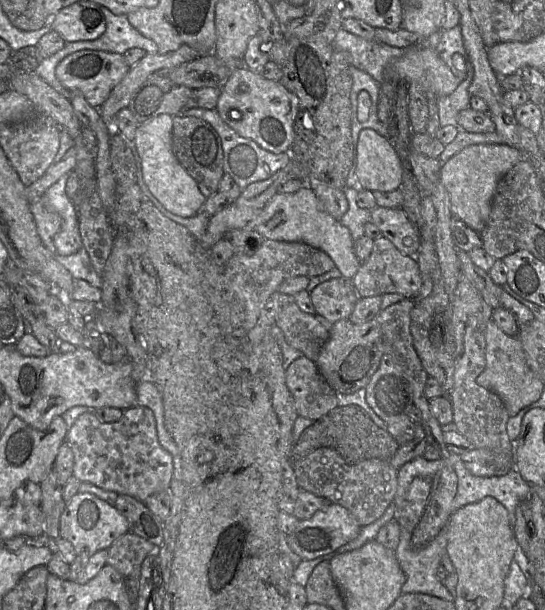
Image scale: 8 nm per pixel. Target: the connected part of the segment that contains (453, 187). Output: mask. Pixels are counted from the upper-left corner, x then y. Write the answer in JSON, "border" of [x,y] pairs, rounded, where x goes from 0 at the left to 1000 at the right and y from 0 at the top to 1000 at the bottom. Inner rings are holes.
{"border":[[[872,236],[853,241],[813,267],[807,275],[807,297],[824,320],[829,352],[881,382],[897,356],[916,297],[960,261],[961,252],[949,241],[928,236]]]}

